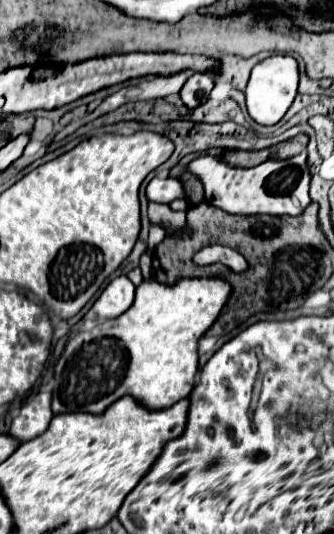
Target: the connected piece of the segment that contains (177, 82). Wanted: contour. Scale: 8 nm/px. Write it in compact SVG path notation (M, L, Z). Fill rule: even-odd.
M185 71L181 73L175 73L175 75L169 75L169 77L153 77L149 81L143 81L139 85L131 85L131 87L123 87L119 89L117 93L109 95L93 113L87 113L83 119L77 119L73 123L69 123L59 135L57 139L77 131L81 125L109 113L109 111L115 111L117 107L121 107L123 103L129 103L129 101L141 101L141 99L155 99L155 97L167 97L171 93L179 93L181 87L185 85L185 81L189 79L189 75Z

